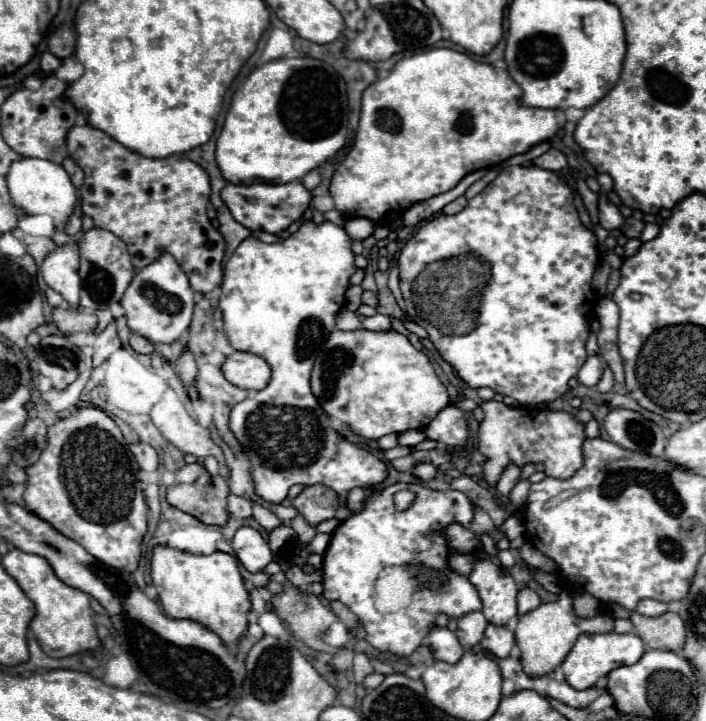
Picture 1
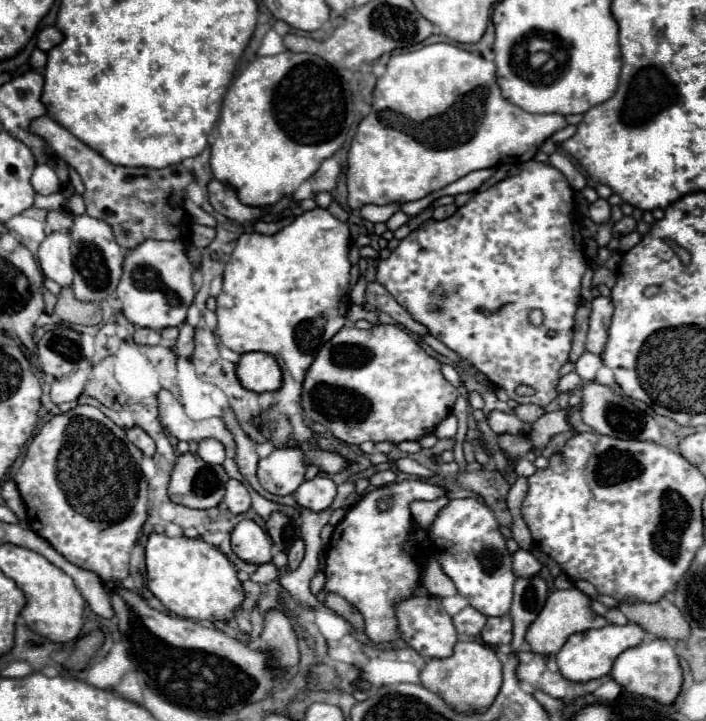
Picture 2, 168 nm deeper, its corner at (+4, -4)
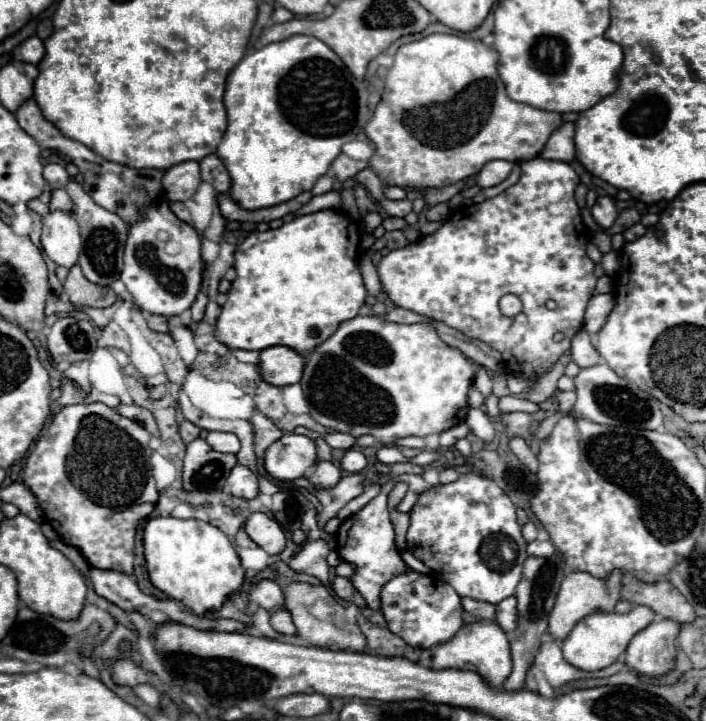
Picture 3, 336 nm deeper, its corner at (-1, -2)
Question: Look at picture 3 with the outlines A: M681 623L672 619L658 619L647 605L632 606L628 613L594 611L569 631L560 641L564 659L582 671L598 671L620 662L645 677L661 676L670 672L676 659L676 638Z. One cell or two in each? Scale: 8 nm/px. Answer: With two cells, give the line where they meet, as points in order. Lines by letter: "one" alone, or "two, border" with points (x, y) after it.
A: two, border (657, 619), (655, 618), (649, 622), (629, 641), (621, 656), (621, 661)

